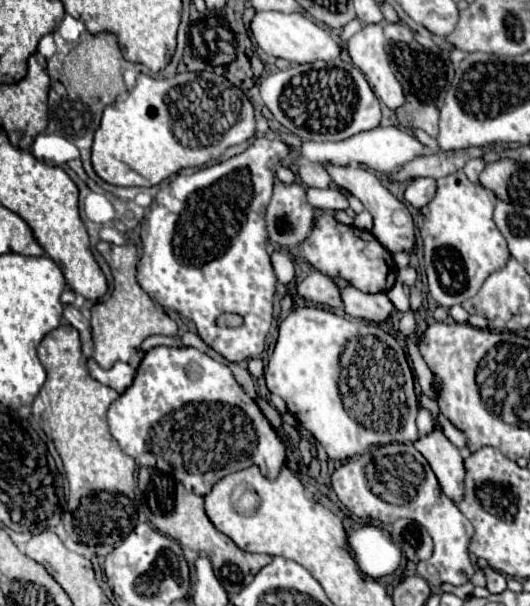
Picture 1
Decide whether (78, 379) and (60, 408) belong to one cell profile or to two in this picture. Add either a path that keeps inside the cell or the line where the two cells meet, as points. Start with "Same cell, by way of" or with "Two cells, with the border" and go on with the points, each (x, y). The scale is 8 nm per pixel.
Same cell, by way of (73, 397)

